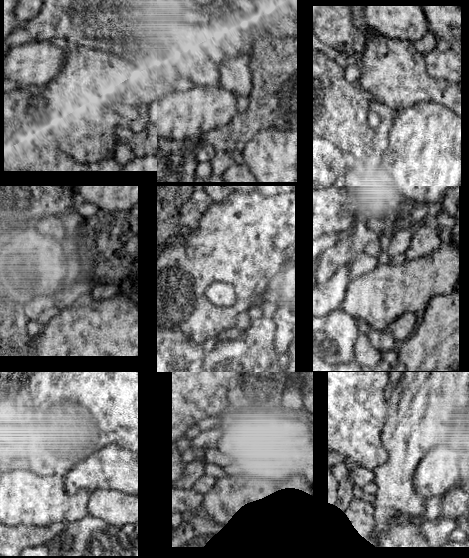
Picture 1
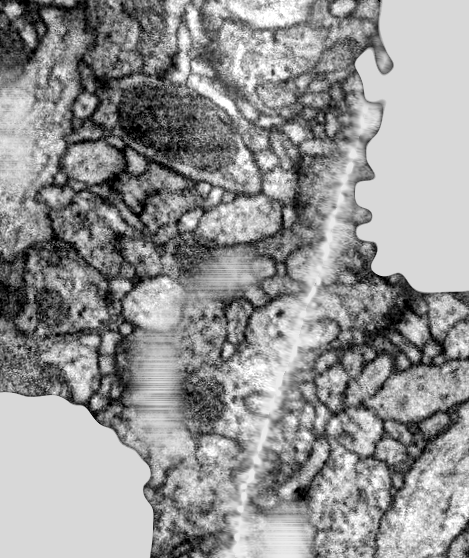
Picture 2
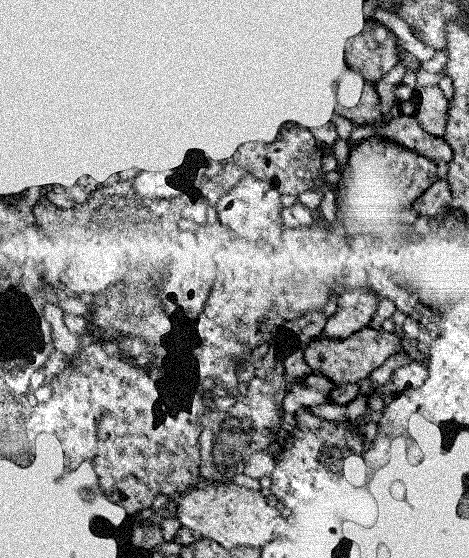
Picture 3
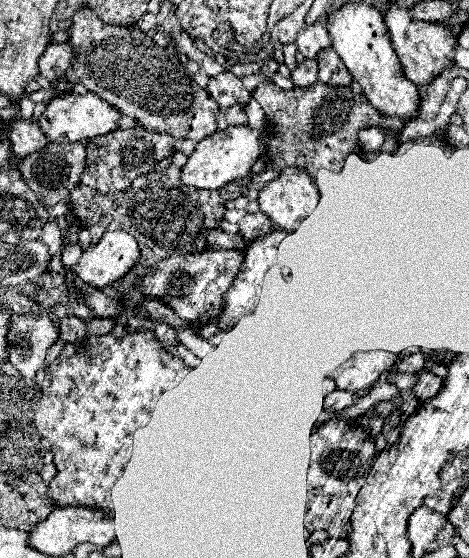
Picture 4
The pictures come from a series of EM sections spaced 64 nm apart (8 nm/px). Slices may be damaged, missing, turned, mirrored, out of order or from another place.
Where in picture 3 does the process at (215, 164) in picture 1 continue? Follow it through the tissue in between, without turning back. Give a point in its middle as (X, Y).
(197, 213)

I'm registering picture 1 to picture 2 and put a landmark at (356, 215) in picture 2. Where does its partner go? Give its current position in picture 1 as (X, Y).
(319, 128)

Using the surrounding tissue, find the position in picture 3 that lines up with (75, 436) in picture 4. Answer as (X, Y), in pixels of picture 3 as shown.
(68, 449)

